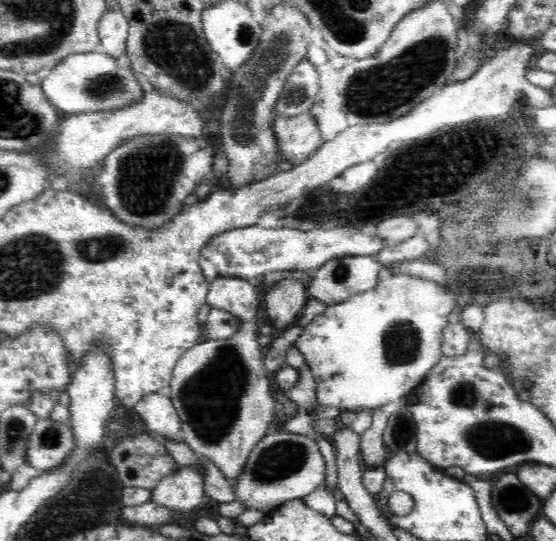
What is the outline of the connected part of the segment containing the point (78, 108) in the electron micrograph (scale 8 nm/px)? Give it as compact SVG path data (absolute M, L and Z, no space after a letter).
M75 53L52 67L41 81L41 87L50 103L69 115L117 111L139 103L145 93L133 72L133 69L119 67L117 60L107 53Z

